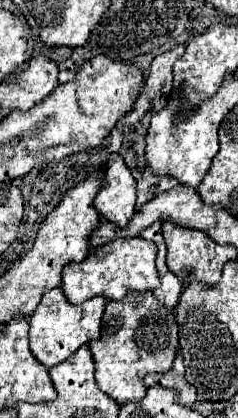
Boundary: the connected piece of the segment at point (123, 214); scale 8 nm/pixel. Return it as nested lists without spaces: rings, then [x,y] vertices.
[[[111,155],[95,197],[95,209],[103,219],[125,227],[135,213],[135,199],[135,179],[129,167],[121,155]]]

